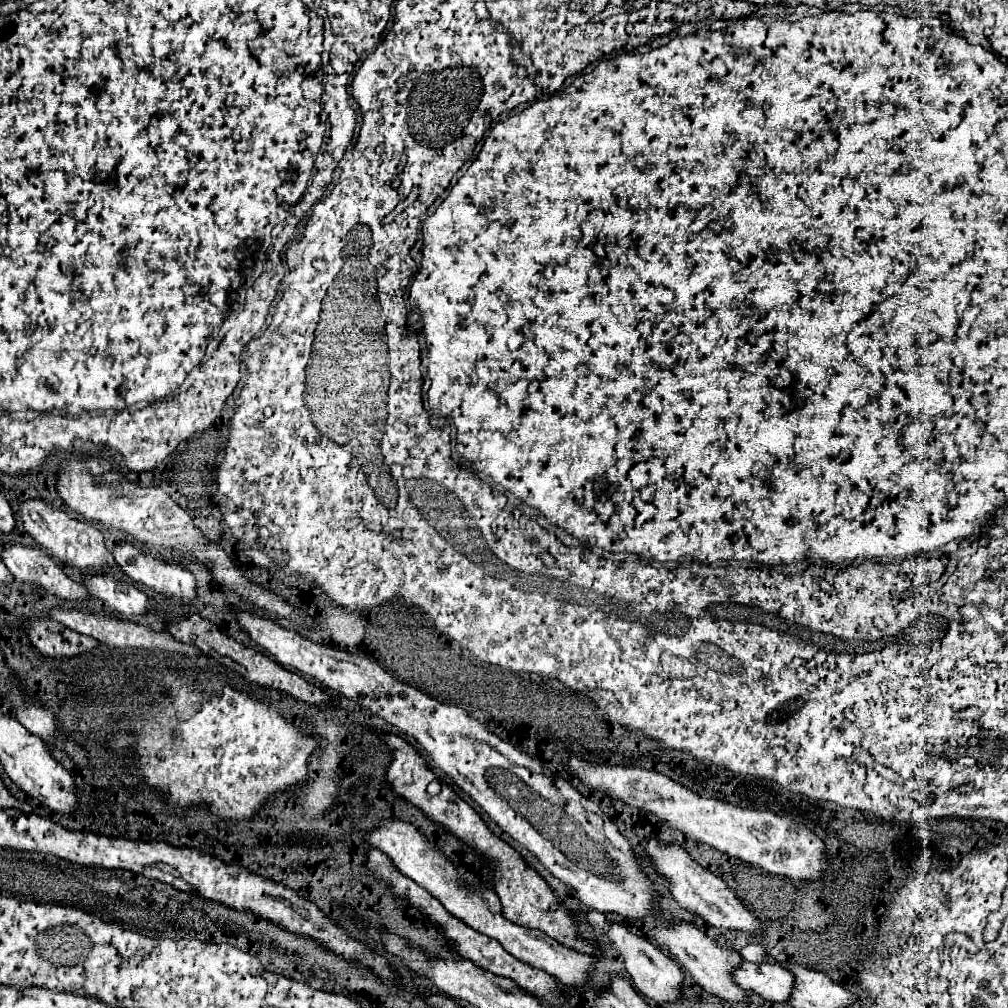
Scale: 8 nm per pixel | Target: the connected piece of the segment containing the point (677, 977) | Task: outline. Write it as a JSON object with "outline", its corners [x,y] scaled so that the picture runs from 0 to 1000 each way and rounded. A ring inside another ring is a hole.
{"outline":[[[615,916],[605,918],[603,932],[607,934],[607,938],[611,938],[615,947],[619,947],[621,961],[627,967],[633,985],[641,987],[643,991],[649,991],[651,995],[667,995],[677,989],[679,963],[673,959],[673,955],[669,951],[665,951],[661,945],[657,945],[653,939],[649,939],[643,932],[629,928],[621,918],[615,918]]]}

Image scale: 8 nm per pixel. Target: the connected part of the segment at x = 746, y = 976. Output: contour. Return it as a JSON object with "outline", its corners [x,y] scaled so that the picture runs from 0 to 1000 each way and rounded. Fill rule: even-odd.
{"outline":[[[736,953],[736,959],[728,963],[728,971],[734,979],[740,979],[740,983],[770,995],[780,995],[788,981],[788,965],[772,955],[752,957]]]}

